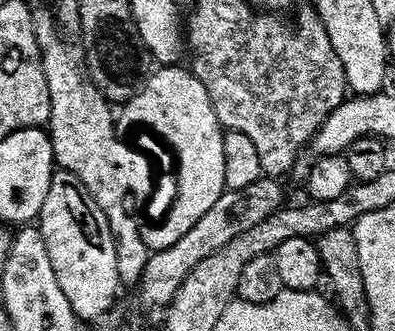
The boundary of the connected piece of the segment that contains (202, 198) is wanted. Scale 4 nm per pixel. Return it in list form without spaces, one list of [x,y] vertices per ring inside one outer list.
[[[163,67],[146,78],[145,84],[139,92],[122,106],[123,114],[121,120],[125,123],[130,121],[147,121],[161,130],[161,135],[167,143],[175,144],[179,149],[179,156],[182,158],[182,164],[177,168],[177,182],[181,187],[178,205],[175,205],[174,211],[171,212],[170,220],[163,228],[146,232],[143,242],[147,245],[148,250],[158,251],[168,249],[181,239],[181,235],[187,235],[189,231],[197,225],[197,219],[201,215],[211,210],[213,203],[221,199],[221,195],[227,189],[225,183],[225,149],[223,147],[223,134],[225,132],[222,125],[219,124],[217,115],[213,111],[213,103],[209,99],[209,91],[205,91],[203,84],[195,78],[194,73],[183,67]]]

